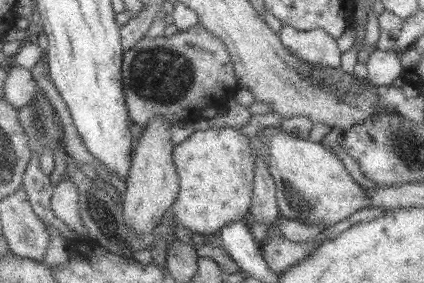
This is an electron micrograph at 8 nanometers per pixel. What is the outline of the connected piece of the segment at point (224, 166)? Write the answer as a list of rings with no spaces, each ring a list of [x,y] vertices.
[[[216,125],[198,128],[173,148],[180,186],[171,209],[177,222],[191,234],[212,235],[220,232],[226,223],[248,217],[255,177],[255,158],[250,143],[239,127]]]

